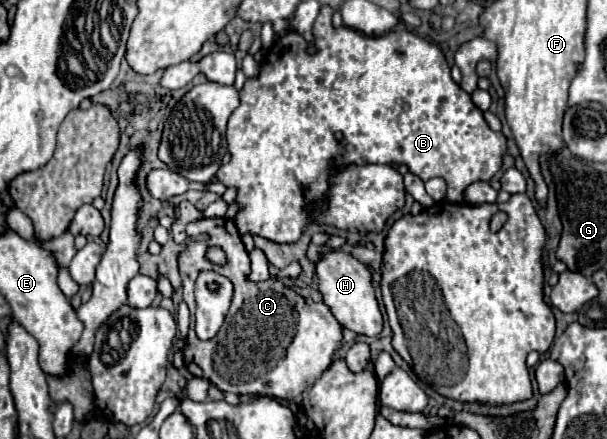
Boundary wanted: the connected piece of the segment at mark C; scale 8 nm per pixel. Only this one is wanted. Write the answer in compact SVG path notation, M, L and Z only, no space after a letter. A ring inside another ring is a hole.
M202 218L190 222L186 226L186 232L190 236L208 234L208 240L194 240L192 244L186 244L178 254L178 266L184 284L184 302L187 303L191 315L188 340L182 350L188 372L192 376L210 380L222 392L232 392L238 396L252 394L278 400L294 400L302 392L310 390L312 384L320 378L320 374L330 366L332 356L338 350L342 338L342 326L334 320L332 312L322 302L306 300L274 278L268 278L266 282L246 282L246 276L250 272L250 258L232 220ZM208 246L220 246L226 252L228 264L224 268L214 266L204 258ZM202 270L214 270L230 278L230 282L234 284L234 298L226 316L226 328L222 328L212 340L206 342L196 336L194 318L194 282ZM270 328L286 328L294 330L294 334L274 334L274 338L268 340ZM254 342L258 342L258 346L254 346Z

